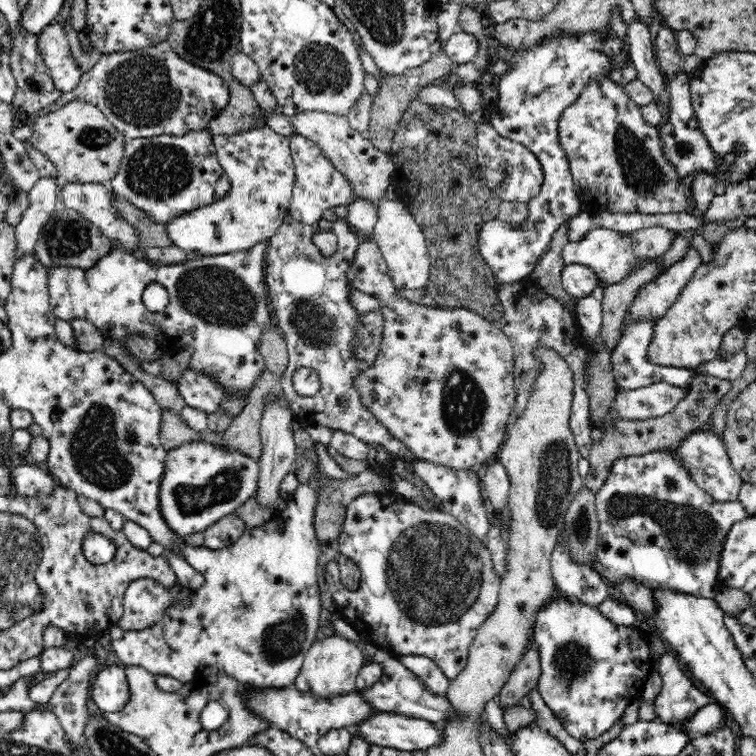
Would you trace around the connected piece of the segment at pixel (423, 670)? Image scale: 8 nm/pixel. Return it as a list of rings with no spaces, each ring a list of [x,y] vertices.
[[[396,656],[398,660],[411,670],[420,680],[424,686],[432,693],[444,698],[450,680],[442,672],[442,669],[427,656]]]

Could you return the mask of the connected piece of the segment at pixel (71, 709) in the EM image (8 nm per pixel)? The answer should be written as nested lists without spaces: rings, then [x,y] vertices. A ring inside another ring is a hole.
[[[92,653],[80,658],[69,677],[57,686],[47,705],[58,717],[67,741],[74,747],[84,743],[85,726],[91,709],[90,679],[97,673],[98,661]]]

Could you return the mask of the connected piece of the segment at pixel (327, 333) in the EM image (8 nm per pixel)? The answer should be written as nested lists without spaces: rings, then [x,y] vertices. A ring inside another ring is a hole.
[[[288,213],[282,226],[269,239],[265,254],[265,282],[270,308],[288,348],[288,366],[279,383],[293,420],[302,428],[321,425],[345,430],[364,442],[377,443],[394,455],[414,460],[414,453],[370,413],[354,385],[364,365],[355,356],[357,336],[354,328],[359,324],[360,314],[350,301],[354,289],[347,279],[346,270],[352,266],[362,236],[347,222],[334,225],[322,219],[310,225],[294,220]],[[318,232],[336,234],[338,248],[332,256],[324,256],[313,243],[312,236]],[[301,366],[313,368],[318,373],[321,386],[313,396],[298,395],[292,387],[292,374]]]

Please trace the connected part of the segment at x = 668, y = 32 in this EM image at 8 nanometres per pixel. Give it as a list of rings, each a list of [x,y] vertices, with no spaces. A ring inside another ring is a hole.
[[[666,25],[660,28],[654,40],[654,52],[664,76],[671,78],[682,70],[683,57],[678,50],[678,41],[672,28]]]

